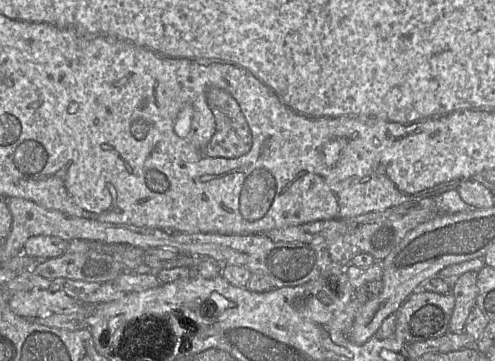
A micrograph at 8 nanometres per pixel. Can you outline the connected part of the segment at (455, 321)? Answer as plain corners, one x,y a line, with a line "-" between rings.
469,271
462,274
452,288
451,293
455,297
455,306
449,322
449,332
461,333
465,330
466,320
476,306
477,273

